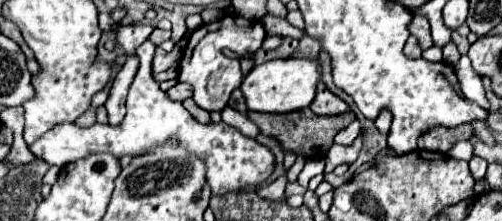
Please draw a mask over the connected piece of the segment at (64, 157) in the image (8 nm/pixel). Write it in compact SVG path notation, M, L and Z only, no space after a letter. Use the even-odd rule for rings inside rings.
M150 41L138 47L140 67L126 97L126 117L118 127L112 127L110 123L96 123L82 129L74 123L60 123L36 143L32 143L30 151L46 159L50 165L64 167L76 159L88 157L90 153L110 153L116 159L122 159L124 155L144 155L144 151L152 151L152 147L162 147L164 143L178 141L184 151L196 155L206 165L206 181L212 189L212 195L226 195L230 191L242 191L248 185L262 185L274 173L274 153L256 139L240 135L238 129L226 125L224 121L206 125L196 123L196 119L192 119L192 115L182 107L182 103L168 99L168 95L158 87L158 81L152 73L154 51L156 45Z

